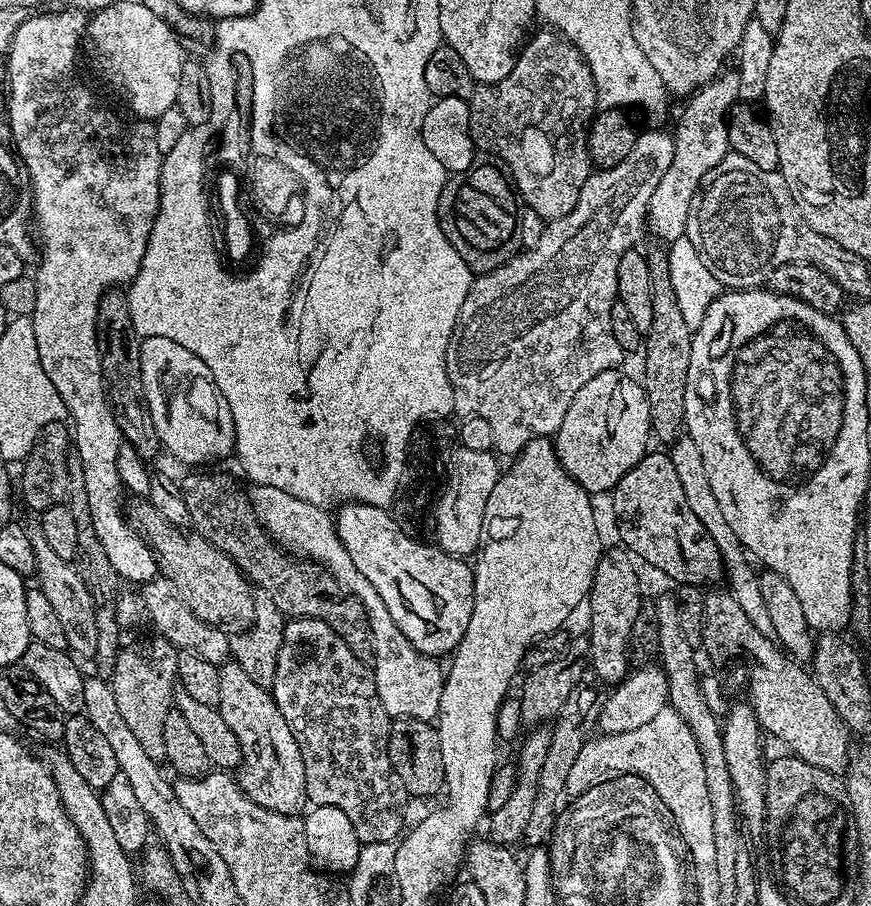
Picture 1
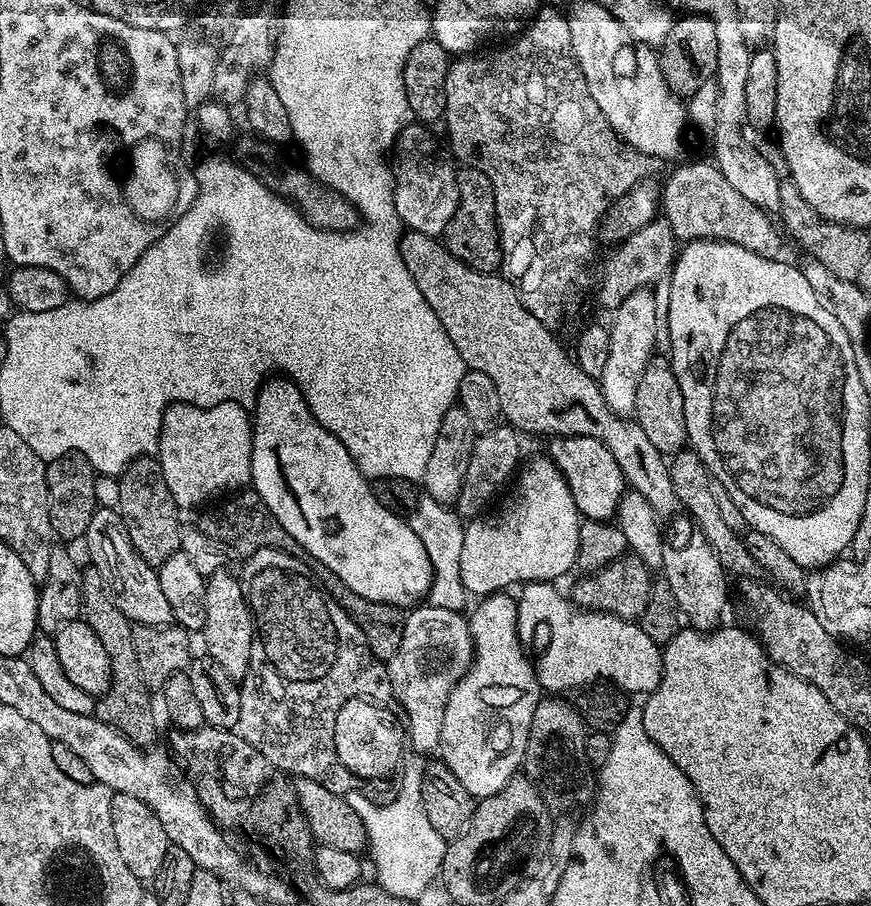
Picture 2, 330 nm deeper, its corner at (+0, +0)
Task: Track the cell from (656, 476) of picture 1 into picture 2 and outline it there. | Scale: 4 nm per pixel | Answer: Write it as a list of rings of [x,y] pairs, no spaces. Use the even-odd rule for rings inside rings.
[[[561,436],[549,439],[547,444],[547,455],[559,465],[581,517],[584,520],[611,521],[617,515],[620,499],[626,491],[626,481],[614,454],[610,454],[598,438],[589,436]]]

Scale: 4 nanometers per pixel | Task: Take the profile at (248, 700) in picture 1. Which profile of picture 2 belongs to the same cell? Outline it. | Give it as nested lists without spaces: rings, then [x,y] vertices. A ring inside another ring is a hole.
[[[216,572],[205,582],[206,622],[202,629],[203,651],[234,681],[243,681],[248,667],[254,661],[254,612],[248,604],[249,597],[244,594],[244,586],[235,575]]]

